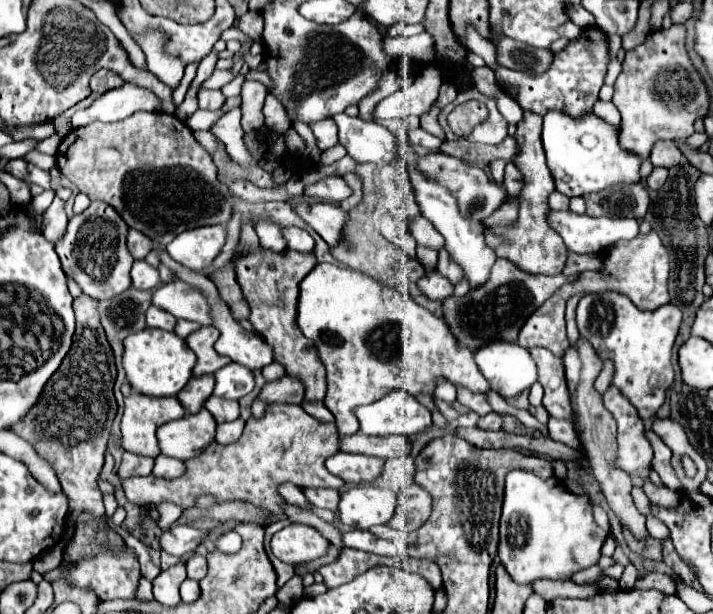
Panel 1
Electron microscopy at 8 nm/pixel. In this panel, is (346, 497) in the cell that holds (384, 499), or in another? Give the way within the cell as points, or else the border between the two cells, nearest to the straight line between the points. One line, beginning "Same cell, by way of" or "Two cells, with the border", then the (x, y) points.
Same cell, by way of (378, 501)

